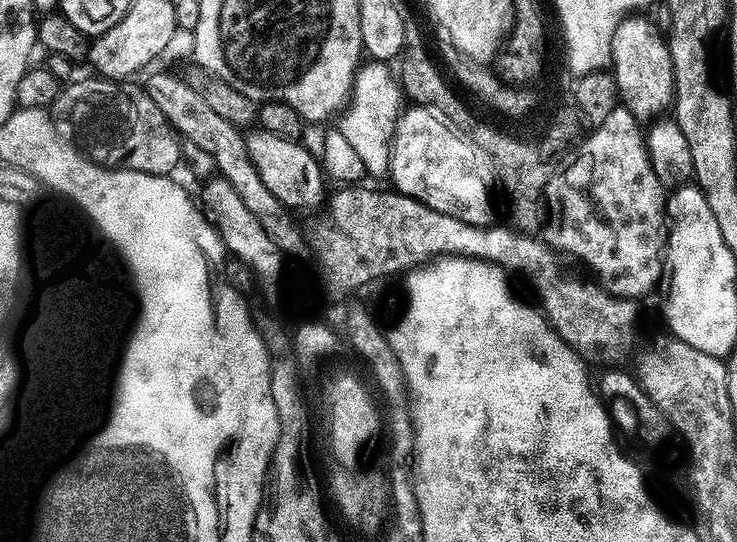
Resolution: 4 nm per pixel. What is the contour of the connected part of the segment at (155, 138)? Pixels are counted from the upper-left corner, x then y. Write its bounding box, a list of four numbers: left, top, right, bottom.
[54,78,182,176]

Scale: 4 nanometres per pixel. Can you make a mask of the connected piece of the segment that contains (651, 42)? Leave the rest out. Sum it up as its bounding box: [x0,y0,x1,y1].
[610,14,676,122]

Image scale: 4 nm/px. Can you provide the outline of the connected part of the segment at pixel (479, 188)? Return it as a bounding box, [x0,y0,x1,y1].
[389,106,498,227]

